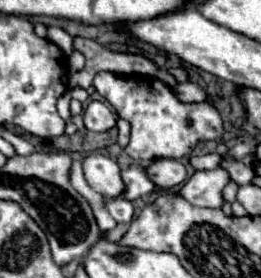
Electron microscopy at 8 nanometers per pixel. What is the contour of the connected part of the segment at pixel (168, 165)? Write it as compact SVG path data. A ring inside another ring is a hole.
M156 159L146 167L146 175L154 185L170 189L186 181L186 167L178 159Z

